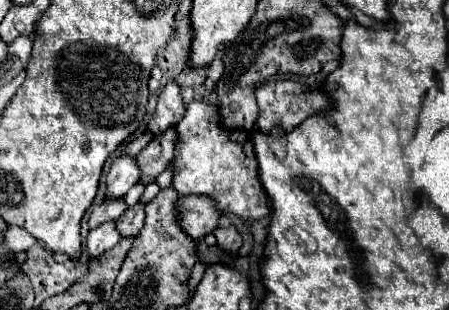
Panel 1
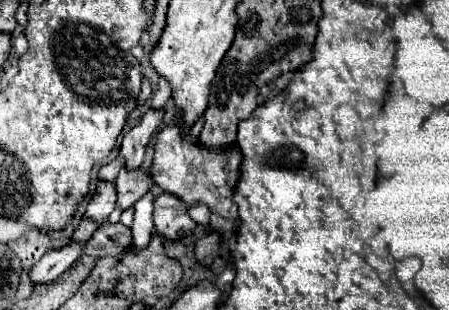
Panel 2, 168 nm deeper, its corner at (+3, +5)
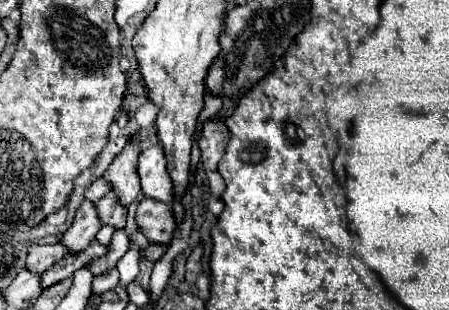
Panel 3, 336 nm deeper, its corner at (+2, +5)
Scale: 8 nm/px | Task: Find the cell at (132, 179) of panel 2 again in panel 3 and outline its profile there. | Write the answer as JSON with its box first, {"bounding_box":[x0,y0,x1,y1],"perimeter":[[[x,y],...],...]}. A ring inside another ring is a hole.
{"bounding_box":[96,192,126,230],"perimeter":[[[108,192],[104,198],[100,198],[96,204],[96,212],[98,212],[98,218],[102,224],[106,226],[112,226],[114,230],[122,230],[126,226],[126,212],[118,200],[116,200],[116,194]]]}

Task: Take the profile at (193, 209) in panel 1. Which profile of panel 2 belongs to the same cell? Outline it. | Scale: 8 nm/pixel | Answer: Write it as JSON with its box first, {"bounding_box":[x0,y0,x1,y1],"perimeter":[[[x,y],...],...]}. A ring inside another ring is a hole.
{"bounding_box":[153,192,197,240],"perimeter":[[[161,192],[155,198],[153,222],[155,230],[169,240],[191,236],[197,226],[197,222],[189,216],[189,206],[181,200],[175,200],[175,196],[167,196],[167,192]]]}

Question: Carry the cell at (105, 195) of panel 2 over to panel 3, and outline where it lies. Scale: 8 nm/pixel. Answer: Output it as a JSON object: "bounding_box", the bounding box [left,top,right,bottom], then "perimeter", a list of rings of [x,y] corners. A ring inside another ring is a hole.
{"bounding_box":[60,200,102,256],"perimeter":[[[84,200],[80,204],[80,208],[76,210],[72,226],[68,228],[68,232],[62,234],[62,240],[60,240],[62,246],[66,248],[66,256],[76,256],[76,254],[84,252],[94,242],[100,228],[102,228],[102,224],[96,216],[94,204]]]}

